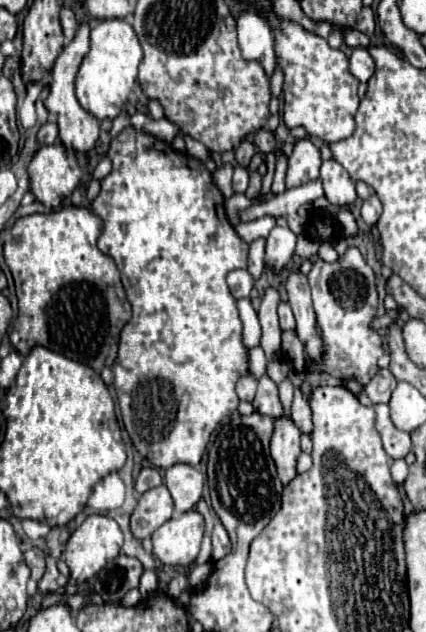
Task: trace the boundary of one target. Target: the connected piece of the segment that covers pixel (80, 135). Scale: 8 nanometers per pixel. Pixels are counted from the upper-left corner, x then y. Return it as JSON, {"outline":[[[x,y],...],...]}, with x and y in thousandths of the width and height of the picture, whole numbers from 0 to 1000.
{"outline":[[[188,36],[178,59],[150,74],[150,81],[136,87],[127,106],[122,106],[122,131],[117,131],[117,150],[108,157],[108,172],[131,185],[131,195],[141,201],[141,220],[155,233],[174,233],[178,239],[211,239],[235,214],[235,198],[230,188],[207,179],[178,157],[174,147],[174,125],[183,116],[183,106],[197,93],[197,87],[211,78],[211,40],[207,36]]]}

